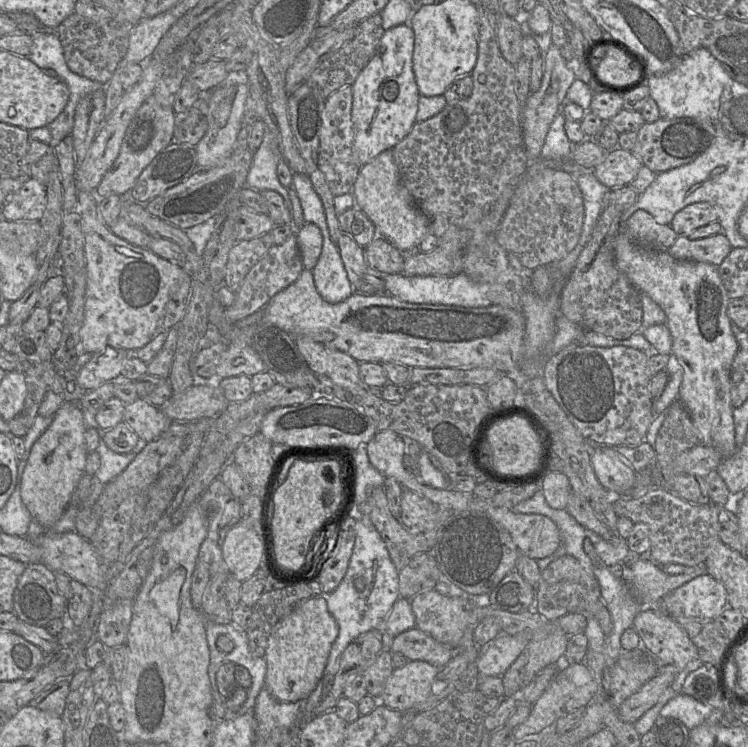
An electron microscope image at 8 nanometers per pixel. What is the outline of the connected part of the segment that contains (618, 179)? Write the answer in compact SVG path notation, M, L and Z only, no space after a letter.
M616 147L610 150L603 162L593 168L596 178L606 187L614 189L628 186L643 166L638 157Z

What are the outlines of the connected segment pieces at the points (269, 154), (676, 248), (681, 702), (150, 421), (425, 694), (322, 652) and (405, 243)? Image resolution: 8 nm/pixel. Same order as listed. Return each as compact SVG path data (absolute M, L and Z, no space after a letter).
M265 130L262 143L258 150L255 152L250 171L246 179L246 186L250 187L258 192L263 190L272 190L279 193L284 199L285 205L291 215L291 223L293 219L293 206L289 198L288 189L286 189L280 182L277 176L277 165L279 159L275 157L271 149L271 133Z
M719 233L697 240L678 236L668 253L676 260L705 262L719 267L732 249L728 238Z
M682 693L670 699L661 709L660 715L680 720L689 730L713 718L725 721L724 712L715 712L711 706Z
M141 398L125 406L123 421L143 443L151 442L162 436L172 422L160 408Z
M420 660L395 668L377 698L379 704L400 712L412 710L429 697L439 671L436 666Z
M326 595L299 602L271 631L266 648L265 686L281 702L306 699L323 676L339 627L328 610Z
M392 149L383 151L361 167L352 194L356 207L371 220L378 235L402 253L415 251L422 239L430 233L428 217L415 205L412 196L401 182Z

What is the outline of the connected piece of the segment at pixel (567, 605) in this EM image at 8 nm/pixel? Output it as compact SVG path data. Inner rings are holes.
M571 555L561 556L551 562L541 572L540 581L535 588L533 610L536 610L548 621L556 621L568 613L584 612L586 606L601 599L600 584L593 572Z

